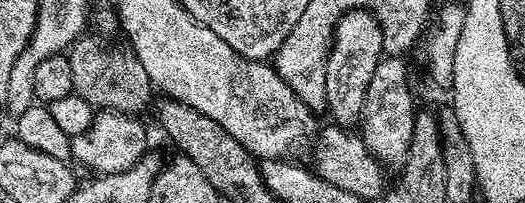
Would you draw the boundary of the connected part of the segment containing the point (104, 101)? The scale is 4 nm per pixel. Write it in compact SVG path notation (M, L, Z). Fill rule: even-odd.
M99 34L94 35L79 36L66 53L73 73L74 95L85 98L85 102L89 102L95 110L126 112L129 116L142 117L142 112L147 107L152 107L151 92L153 93L149 74L145 74L145 66L141 66L130 47L122 43L110 44L107 41L110 39Z

